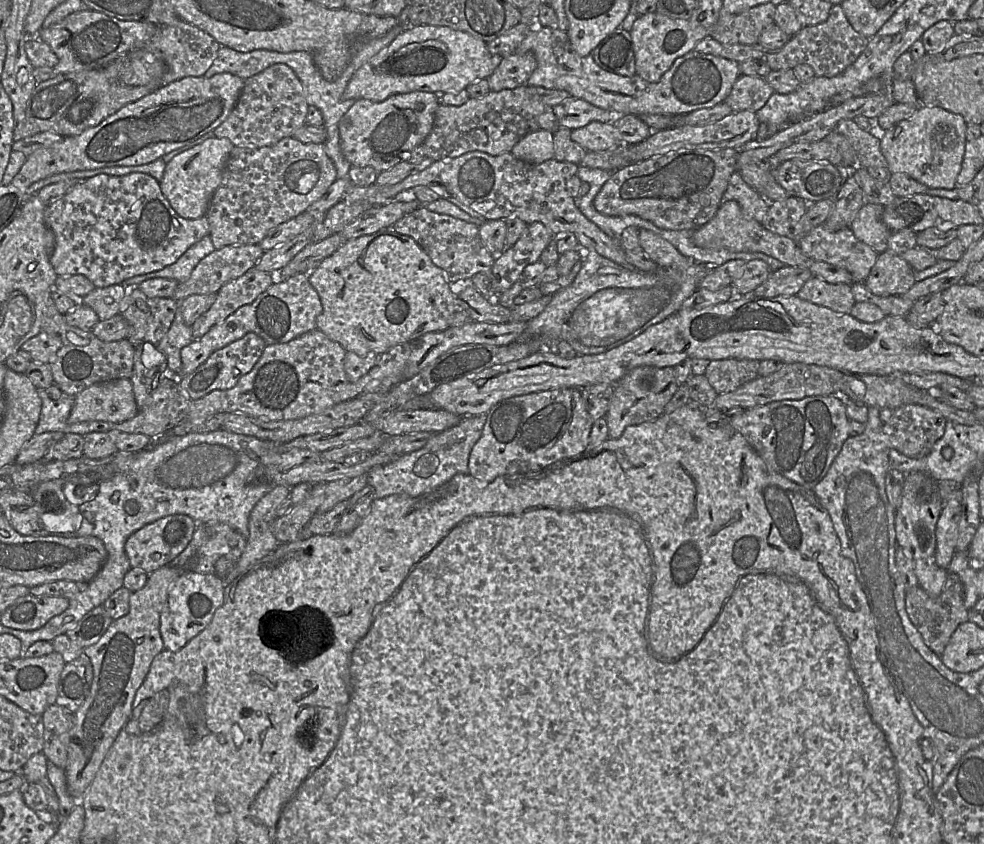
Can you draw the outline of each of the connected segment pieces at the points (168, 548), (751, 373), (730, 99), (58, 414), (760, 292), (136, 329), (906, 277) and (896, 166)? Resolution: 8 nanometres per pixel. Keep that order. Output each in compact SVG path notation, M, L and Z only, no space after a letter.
M184 514L163 517L145 525L129 536L124 549L132 568L140 568L151 574L176 558L189 544L197 522Z
M728 358L712 360L704 372L717 394L724 394L758 377L759 361Z
M741 75L724 101L732 112L758 111L774 93L774 89L763 77Z
M37 389L42 401L40 418L35 429L35 435L45 432L63 432L86 435L91 432L109 432L113 429L112 422L86 421L68 424L67 419L74 404L74 397L62 392L58 400L52 400L45 389Z
M784 266L772 271L768 278L752 293L758 298L796 295L812 273L805 268Z
M139 287L128 289L126 304L120 313L129 324L129 337L133 345L144 342L151 342L158 345L160 340L168 332L178 308L178 301L174 298L148 297Z
M885 251L879 253L864 284L876 296L903 295L915 284L913 274L914 269L900 255Z
M918 106L910 118L879 132L880 148L889 173L904 173L929 188L956 188L967 142L966 127L959 114L935 106Z

